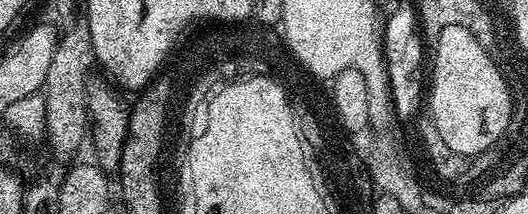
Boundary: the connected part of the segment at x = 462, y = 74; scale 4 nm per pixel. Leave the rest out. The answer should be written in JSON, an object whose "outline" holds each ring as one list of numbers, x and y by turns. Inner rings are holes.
{"outline":[[444,28,436,40,435,49,437,53,433,56,433,89,429,92,430,109,428,108,433,118,433,127,439,138,443,138,450,153,458,152,466,158,472,158,487,151,504,132,510,131,511,127,507,124,509,96,505,96,505,84,501,84,497,72,493,72,493,63,489,64,492,58,485,60,485,49,464,28]]}

